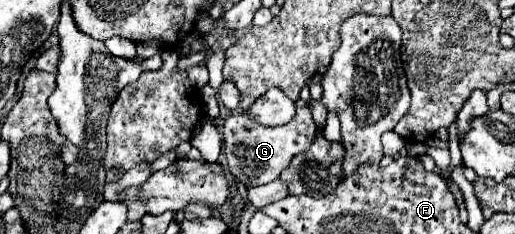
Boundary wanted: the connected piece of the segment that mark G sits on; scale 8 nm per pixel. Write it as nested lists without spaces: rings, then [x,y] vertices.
[[[307,107],[299,109],[295,113],[295,117],[287,125],[281,125],[281,127],[259,125],[253,119],[249,119],[247,113],[231,115],[223,125],[223,147],[225,147],[229,171],[239,181],[245,181],[247,187],[271,183],[291,163],[291,157],[309,151],[309,147],[315,139],[315,133],[317,133],[317,127],[315,127],[311,111]]]

